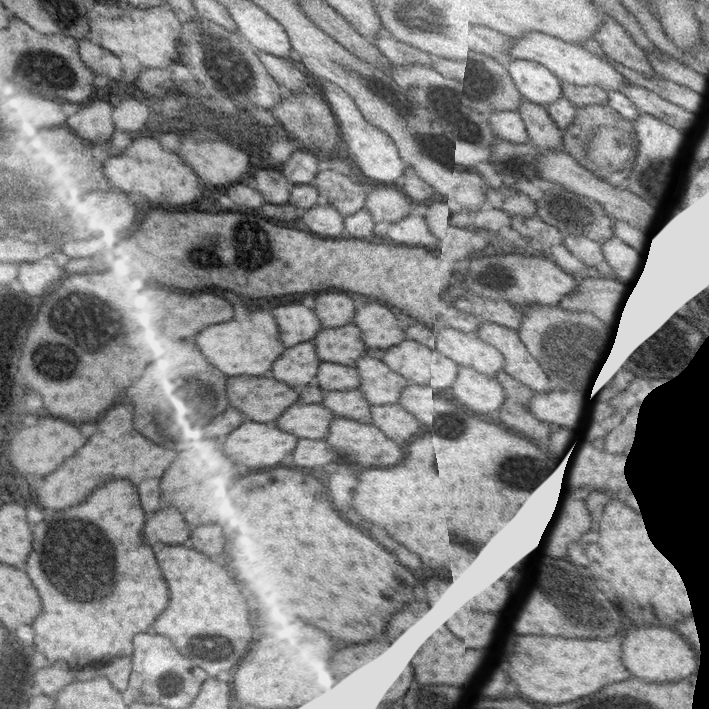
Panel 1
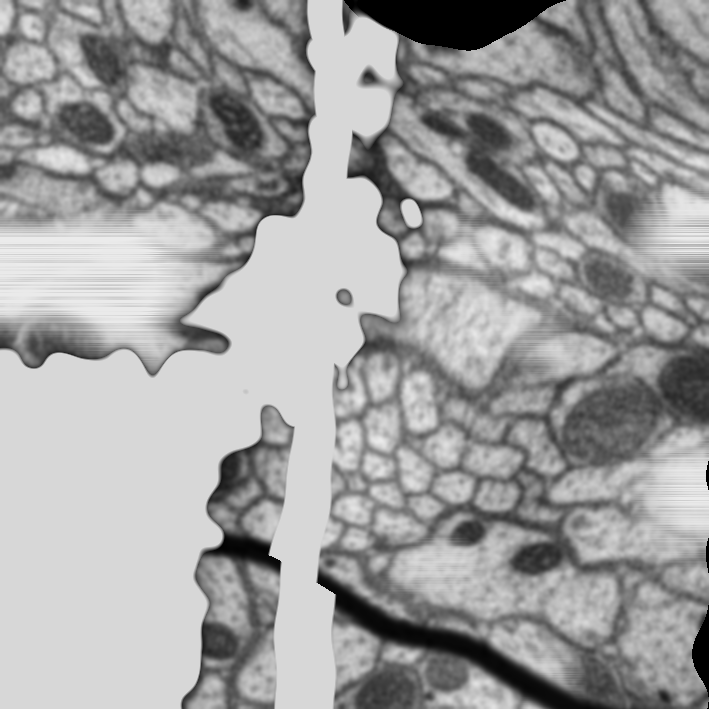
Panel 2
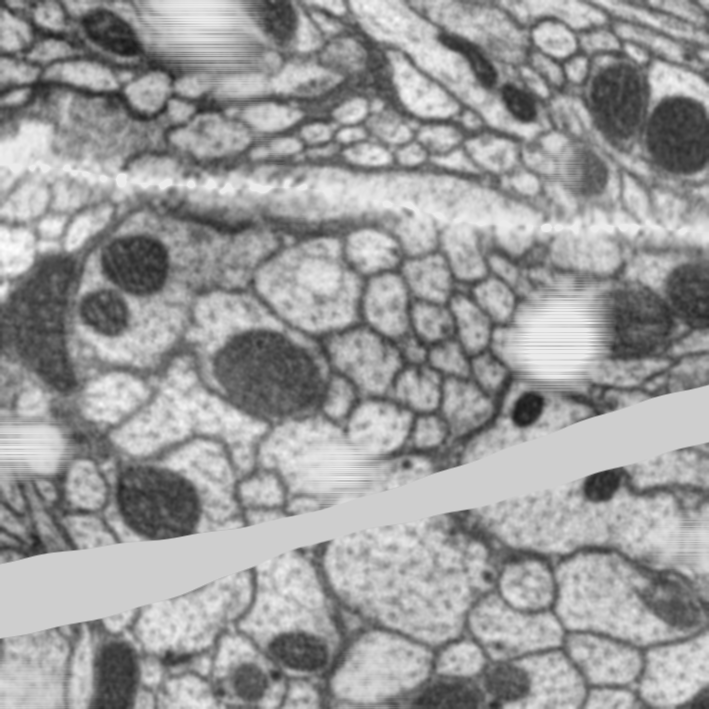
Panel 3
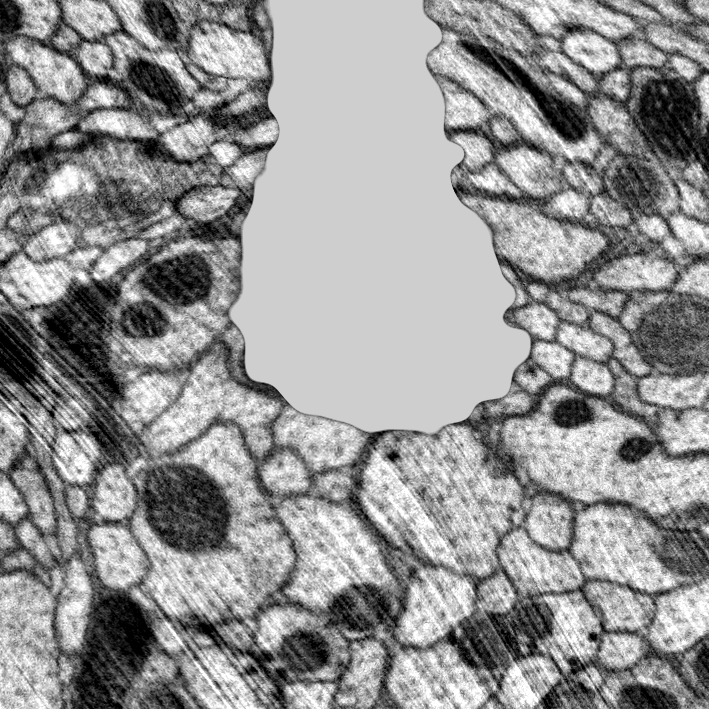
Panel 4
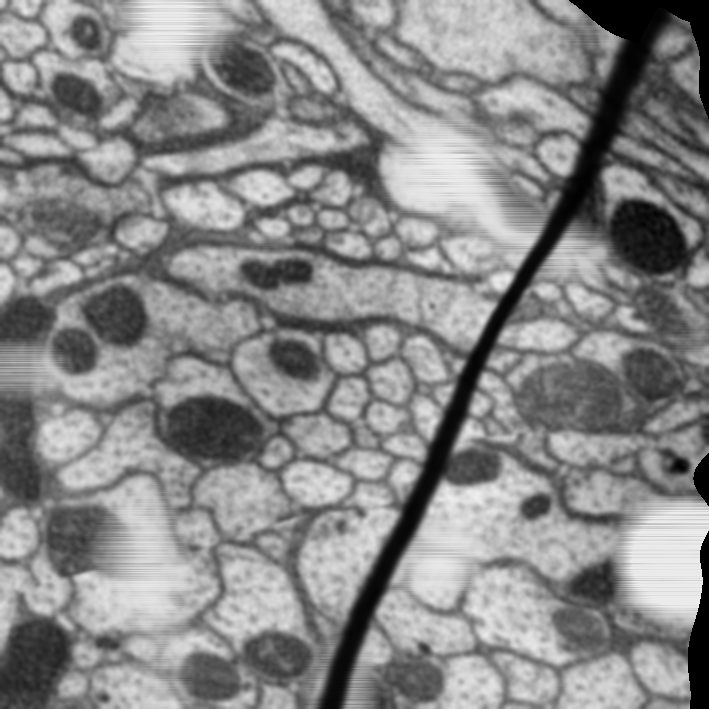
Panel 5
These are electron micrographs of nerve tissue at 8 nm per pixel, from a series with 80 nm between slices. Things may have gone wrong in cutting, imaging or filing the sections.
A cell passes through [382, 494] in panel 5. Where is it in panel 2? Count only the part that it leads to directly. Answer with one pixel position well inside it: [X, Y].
[356, 540]

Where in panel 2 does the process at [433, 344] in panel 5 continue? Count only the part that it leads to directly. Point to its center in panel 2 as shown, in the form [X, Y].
[418, 401]

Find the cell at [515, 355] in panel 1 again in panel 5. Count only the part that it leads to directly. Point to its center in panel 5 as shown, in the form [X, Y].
[505, 411]

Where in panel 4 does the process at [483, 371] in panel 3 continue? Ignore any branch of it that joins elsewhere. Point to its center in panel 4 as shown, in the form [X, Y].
[528, 375]

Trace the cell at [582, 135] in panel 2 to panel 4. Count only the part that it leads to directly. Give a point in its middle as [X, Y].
[548, 8]

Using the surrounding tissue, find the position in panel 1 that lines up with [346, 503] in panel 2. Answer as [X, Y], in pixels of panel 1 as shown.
[302, 415]

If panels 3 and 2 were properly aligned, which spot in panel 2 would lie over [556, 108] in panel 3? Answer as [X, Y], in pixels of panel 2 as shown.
[565, 209]

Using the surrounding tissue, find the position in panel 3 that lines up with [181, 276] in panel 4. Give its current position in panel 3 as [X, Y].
[142, 257]

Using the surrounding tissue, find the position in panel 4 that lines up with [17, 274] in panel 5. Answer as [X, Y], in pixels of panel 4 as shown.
[79, 265]

